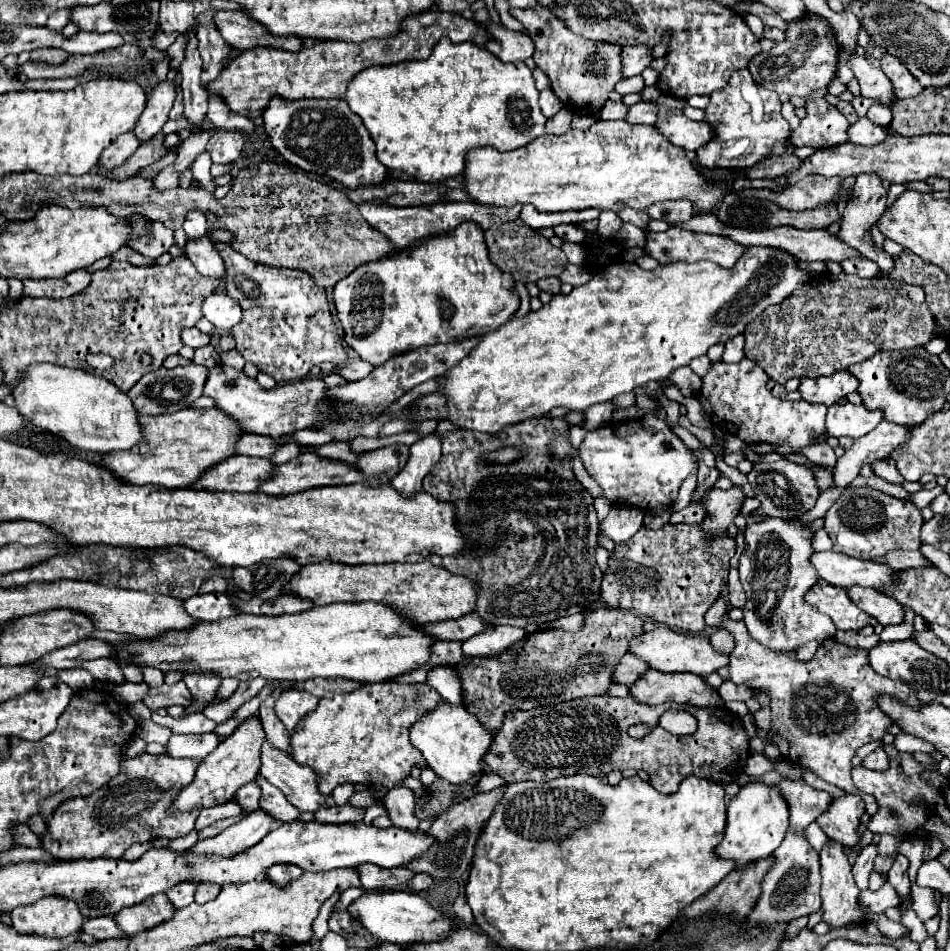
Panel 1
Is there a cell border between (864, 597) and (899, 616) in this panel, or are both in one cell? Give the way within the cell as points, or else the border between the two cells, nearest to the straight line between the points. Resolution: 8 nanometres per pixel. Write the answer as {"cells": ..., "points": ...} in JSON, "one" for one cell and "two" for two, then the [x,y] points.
{"cells":"one","points":[[879,609]]}

